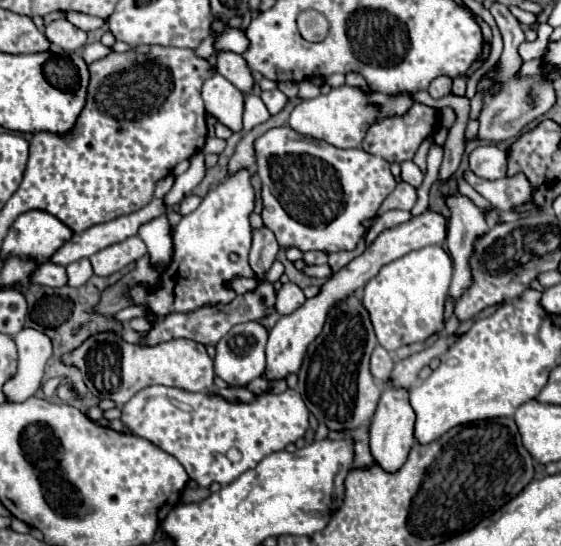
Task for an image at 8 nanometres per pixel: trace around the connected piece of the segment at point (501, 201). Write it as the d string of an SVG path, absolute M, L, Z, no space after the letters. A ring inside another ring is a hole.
M464 171L464 179L492 205L496 205L502 211L510 211L526 201L530 201L530 183L524 175L516 177L502 177L498 181L488 181L472 171Z

